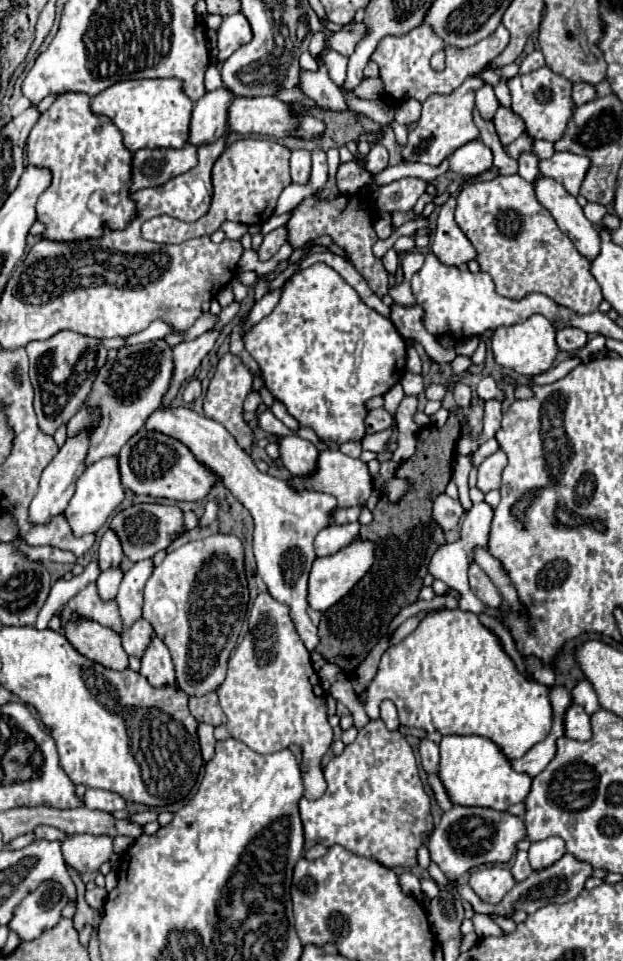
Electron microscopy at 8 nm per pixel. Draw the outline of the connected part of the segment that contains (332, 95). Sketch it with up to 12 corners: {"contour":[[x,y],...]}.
{"contour":[[301,72],[299,88],[321,108],[347,110],[341,88],[319,72]]}

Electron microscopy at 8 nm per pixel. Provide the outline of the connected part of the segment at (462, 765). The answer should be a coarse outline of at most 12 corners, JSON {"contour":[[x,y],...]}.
{"contour":[[443,736],[439,778],[461,806],[507,810],[529,774],[489,738]]}

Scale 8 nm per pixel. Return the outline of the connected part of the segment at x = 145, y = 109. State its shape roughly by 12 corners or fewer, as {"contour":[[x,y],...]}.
{"contour":[[127,80],[91,98],[127,150],[183,148],[181,80]]}

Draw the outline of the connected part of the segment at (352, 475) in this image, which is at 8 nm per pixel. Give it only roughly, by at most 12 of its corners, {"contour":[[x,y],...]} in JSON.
{"contour":[[319,454],[317,472],[293,488],[329,492],[339,508],[365,504],[373,478],[363,460]]}

